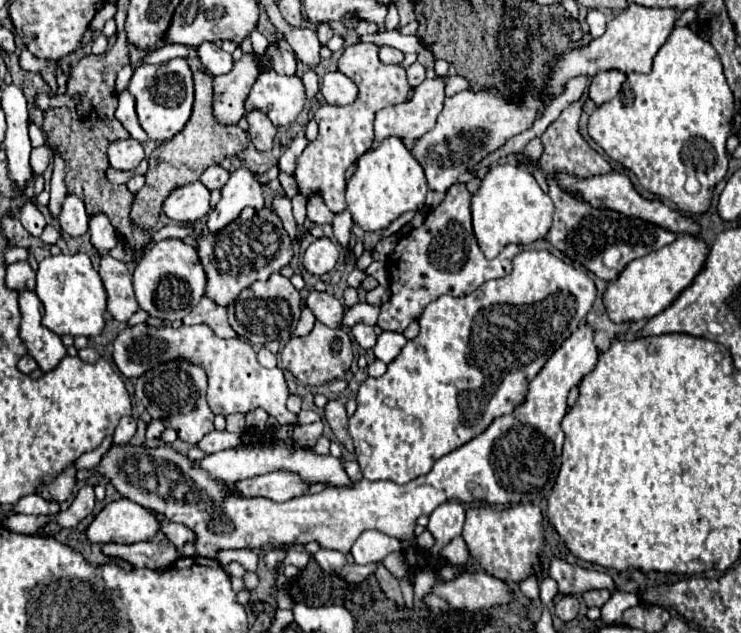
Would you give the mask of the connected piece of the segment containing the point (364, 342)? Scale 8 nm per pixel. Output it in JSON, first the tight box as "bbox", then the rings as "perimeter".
{"bbox":[351,323,375,349],"perimeter":[[[357,323],[357,325],[353,325],[351,333],[353,333],[355,341],[357,341],[363,349],[371,349],[371,347],[375,345],[375,333],[373,333],[373,327],[369,327],[369,325]]]}

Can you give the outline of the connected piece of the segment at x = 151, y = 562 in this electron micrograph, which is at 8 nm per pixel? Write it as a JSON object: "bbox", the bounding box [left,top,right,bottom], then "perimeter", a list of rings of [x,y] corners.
{"bbox":[101,541,177,567],"perimeter":[[[169,541],[151,543],[133,543],[133,545],[119,545],[119,543],[107,543],[101,547],[101,553],[107,557],[119,557],[133,567],[169,567],[177,559],[177,549]]]}

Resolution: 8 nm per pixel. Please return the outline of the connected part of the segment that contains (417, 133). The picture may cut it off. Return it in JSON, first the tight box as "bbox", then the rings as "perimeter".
{"bbox":[373,79,445,147],"perimeter":[[[425,79],[415,89],[411,101],[381,109],[377,113],[377,117],[375,117],[375,143],[373,143],[373,147],[377,147],[389,135],[401,137],[405,141],[415,141],[417,137],[423,137],[429,129],[433,129],[433,125],[435,125],[435,121],[437,121],[437,117],[439,117],[439,113],[443,109],[443,101],[445,101],[443,87],[445,87],[443,79]]]}

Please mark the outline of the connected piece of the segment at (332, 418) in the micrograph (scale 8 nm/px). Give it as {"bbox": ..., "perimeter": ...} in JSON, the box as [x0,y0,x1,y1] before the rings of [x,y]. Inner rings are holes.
{"bbox":[325,401,355,455],"perimeter":[[[329,401],[327,407],[325,407],[325,419],[327,423],[331,425],[335,437],[339,439],[339,443],[351,453],[355,455],[355,449],[353,449],[353,439],[349,437],[349,431],[347,431],[347,415],[345,415],[345,405],[339,403],[339,401]]]}

